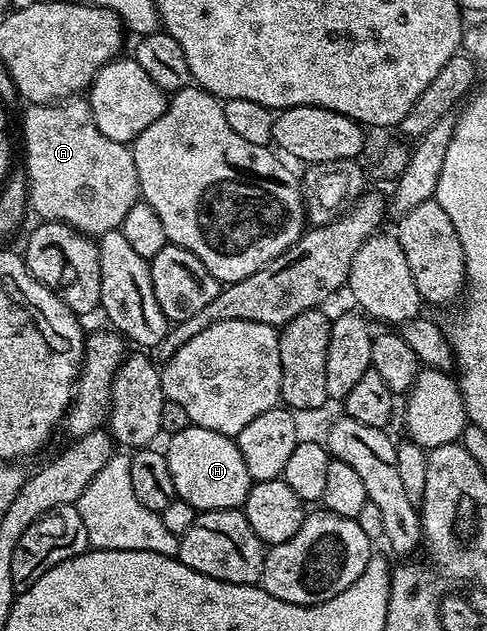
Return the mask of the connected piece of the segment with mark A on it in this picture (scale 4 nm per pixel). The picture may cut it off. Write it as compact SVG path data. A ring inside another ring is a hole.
M75 95L60 101L55 101L53 105L27 104L25 108L26 114L22 117L22 141L26 144L26 166L24 166L24 172L28 182L29 208L33 210L33 212L35 209L35 211L39 213L39 218L41 218L42 221L62 221L66 225L71 225L76 231L85 233L86 236L95 239L113 229L121 229L124 223L124 215L128 215L128 211L140 199L133 152L131 152L123 142L108 139L108 135L104 135L100 131L100 127L96 127L96 119L92 115L92 107L85 96Z

